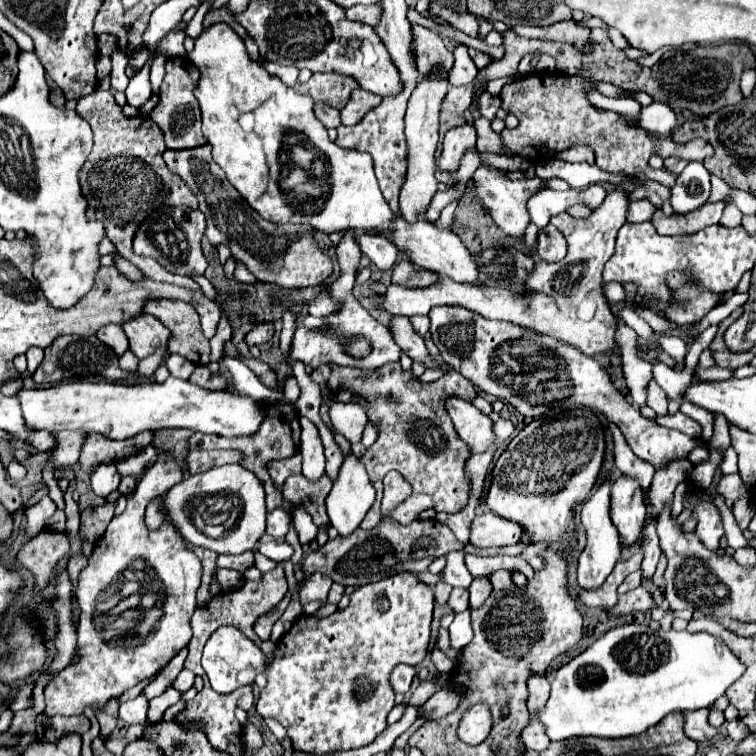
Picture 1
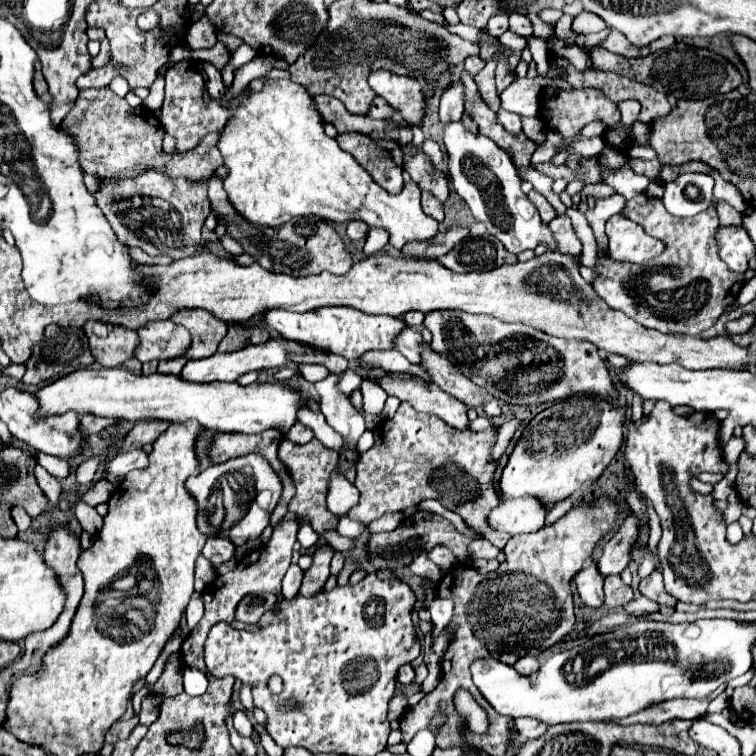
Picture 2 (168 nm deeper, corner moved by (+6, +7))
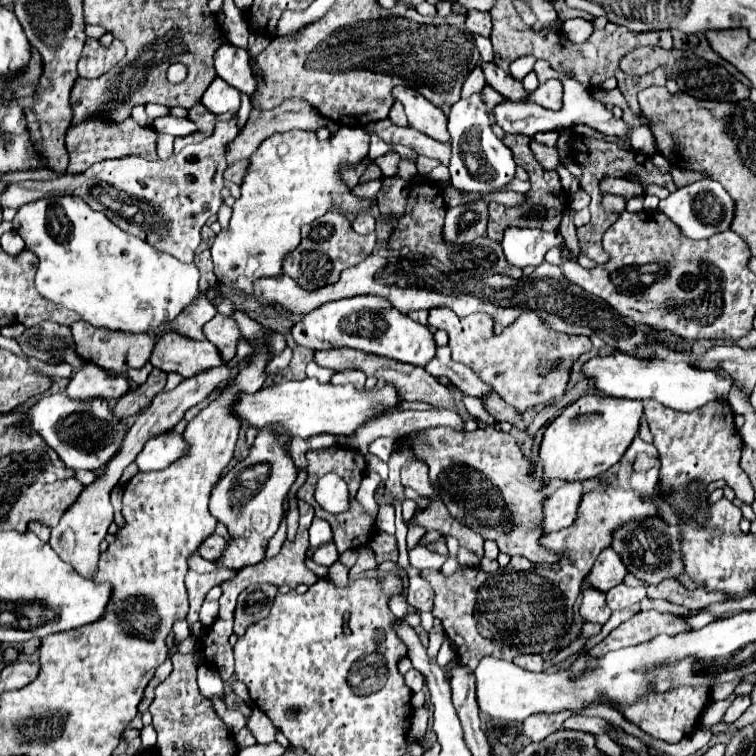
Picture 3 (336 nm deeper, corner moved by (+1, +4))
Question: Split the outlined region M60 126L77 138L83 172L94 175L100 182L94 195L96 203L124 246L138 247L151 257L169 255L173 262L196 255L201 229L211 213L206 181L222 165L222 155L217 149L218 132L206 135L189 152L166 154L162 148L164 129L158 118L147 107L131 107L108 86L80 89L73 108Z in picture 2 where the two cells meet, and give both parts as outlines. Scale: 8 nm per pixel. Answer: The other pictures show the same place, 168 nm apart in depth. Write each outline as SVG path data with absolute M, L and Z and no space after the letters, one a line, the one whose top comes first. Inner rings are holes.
M110 87L80 89L73 108L66 114L60 126L77 138L79 149L79 163L83 172L94 175L100 183L118 182L127 178L134 178L148 170L164 173L166 176L183 177L190 183L208 181L211 174L222 165L222 155L217 149L218 132L209 133L199 142L195 149L189 152L178 152L171 156L162 148L164 129L161 122L147 107L131 107L124 98L119 97Z
M148 170L134 178L118 180L118 182L99 183L99 190L94 198L105 214L118 240L126 247L138 247L151 257L169 255L174 261L196 255L201 241L201 229L207 215L211 213L206 182L190 183L183 177L170 177L155 170Z

